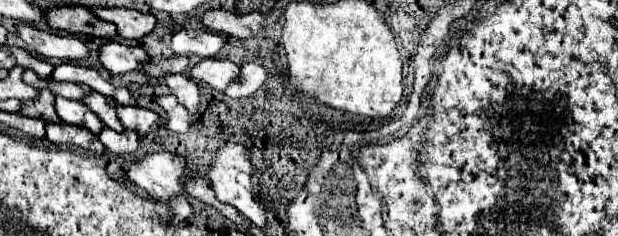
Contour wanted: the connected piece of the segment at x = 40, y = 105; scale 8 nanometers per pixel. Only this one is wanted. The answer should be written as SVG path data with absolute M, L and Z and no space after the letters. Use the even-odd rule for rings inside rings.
M40 91L38 99L22 103L22 111L20 113L28 115L28 117L38 117L38 119L42 119L46 123L62 123L60 117L56 115L54 99L56 99L56 95L52 95L50 91Z

